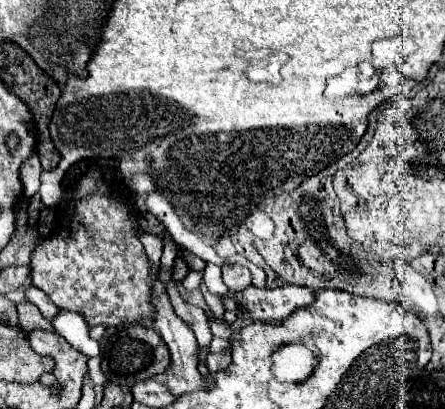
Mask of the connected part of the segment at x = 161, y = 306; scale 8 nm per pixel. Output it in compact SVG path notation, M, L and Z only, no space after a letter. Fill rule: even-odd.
M156 281L156 287L154 287L154 305L156 305L156 317L154 317L154 329L158 329L158 333L162 335L164 343L168 345L170 349L170 357L172 357L172 363L170 363L170 369L168 369L168 375L166 375L166 385L170 389L170 393L188 393L188 391L194 391L194 389L202 389L202 381L204 377L198 373L196 365L198 361L194 359L194 353L198 351L198 343L196 343L196 337L194 333L188 329L188 325L178 319L178 315L174 313L168 297L166 297L166 289L164 289L164 283L162 281Z

